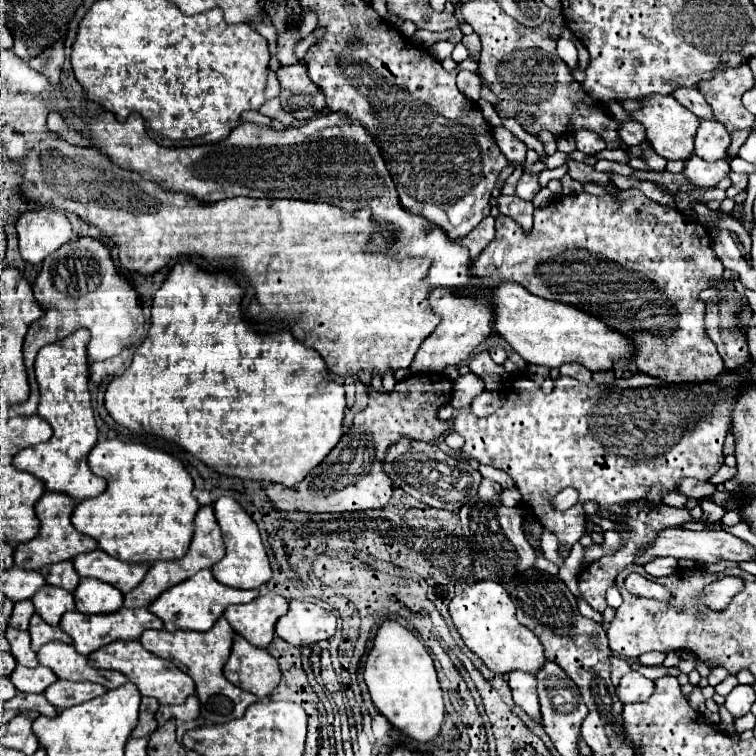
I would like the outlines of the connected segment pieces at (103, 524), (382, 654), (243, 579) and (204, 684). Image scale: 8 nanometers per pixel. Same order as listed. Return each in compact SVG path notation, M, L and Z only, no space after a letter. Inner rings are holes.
M104 440L98 442L88 456L88 464L90 470L96 476L102 476L108 482L108 488L104 494L96 496L96 498L88 498L88 500L80 500L78 506L72 512L72 524L76 530L92 536L98 546L102 550L106 550L110 556L124 560L124 562L158 562L158 560L176 560L180 556L186 554L192 534L194 534L194 516L200 508L200 504L196 502L194 494L193 479L186 472L186 468L182 466L182 462L162 450L156 448L148 448L146 452L142 452L142 444L132 444L132 442L122 442L122 440ZM146 474L146 478L152 480L152 488L146 490L154 490L160 494L148 494L144 492L144 484L142 484L142 476Z
M386 620L378 628L364 666L364 682L380 714L384 714L400 732L418 742L432 742L440 734L446 712L432 658L422 642L398 622Z
M222 496L216 500L214 504L214 512L218 518L218 524L224 532L224 542L226 542L226 556L212 566L212 574L216 576L216 580L224 586L230 588L238 588L238 590L254 590L260 588L262 584L266 584L272 578L272 570L270 570L270 562L268 562L268 554L262 546L260 540L260 532L256 522L244 512L244 508L230 496Z
M218 618L216 624L206 630L206 632L168 632L168 630L144 630L140 636L142 646L166 660L172 660L178 664L196 684L196 696L200 700L200 712L206 720L212 724L224 724L228 720L242 718L246 708L254 704L258 698L250 692L240 690L232 682L228 682L222 674L222 668L230 656L230 646L232 646L232 628L224 618Z

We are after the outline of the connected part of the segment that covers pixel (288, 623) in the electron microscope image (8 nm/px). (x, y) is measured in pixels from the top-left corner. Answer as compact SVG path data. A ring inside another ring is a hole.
M290 600L290 610L276 624L276 634L292 646L308 646L334 636L336 616L316 604Z

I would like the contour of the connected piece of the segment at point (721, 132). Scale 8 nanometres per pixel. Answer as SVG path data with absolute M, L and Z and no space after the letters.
M700 120L700 128L696 134L696 154L704 160L720 160L728 158L730 134L716 120Z

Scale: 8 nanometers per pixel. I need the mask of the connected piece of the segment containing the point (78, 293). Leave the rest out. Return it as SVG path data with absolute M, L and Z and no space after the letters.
M90 236L66 242L64 246L60 246L60 250L56 250L44 260L42 270L34 282L34 296L42 306L52 306L54 312L46 312L40 318L38 334L34 322L24 340L24 364L30 382L30 396L26 402L12 408L16 414L22 416L36 414L38 408L38 384L34 378L34 360L36 352L42 346L52 344L78 328L88 328L92 332L88 344L90 360L108 360L118 356L124 348L134 346L144 332L144 314L142 304L138 300L138 292L114 264L108 246Z

